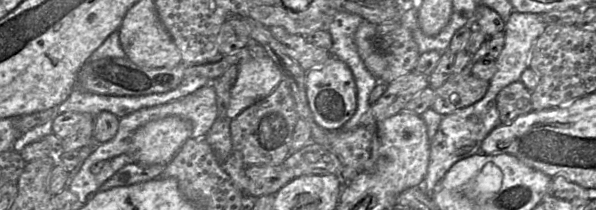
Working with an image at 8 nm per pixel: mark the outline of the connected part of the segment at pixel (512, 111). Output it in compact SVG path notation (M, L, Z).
M519 80L500 90L496 97L499 124L511 124L517 117L532 111L532 94Z

